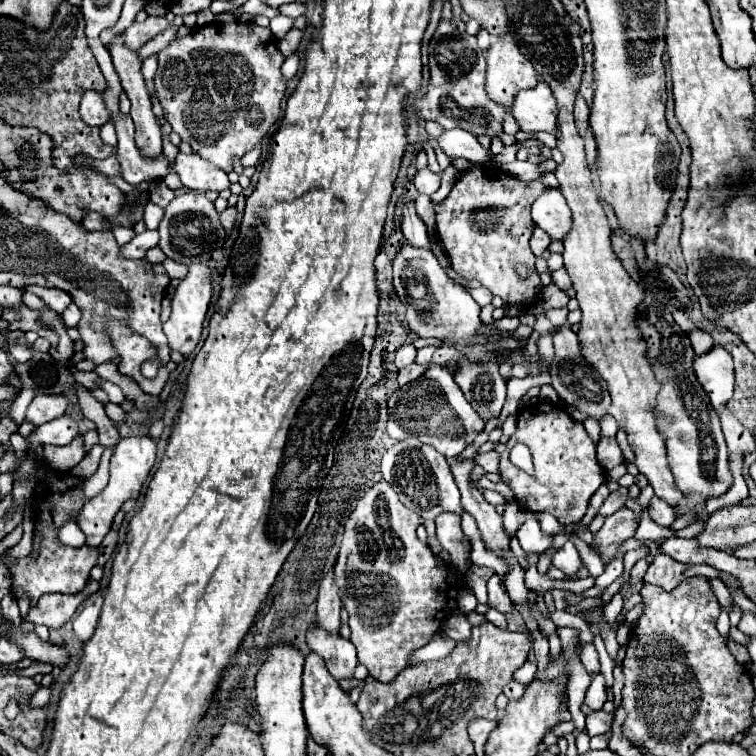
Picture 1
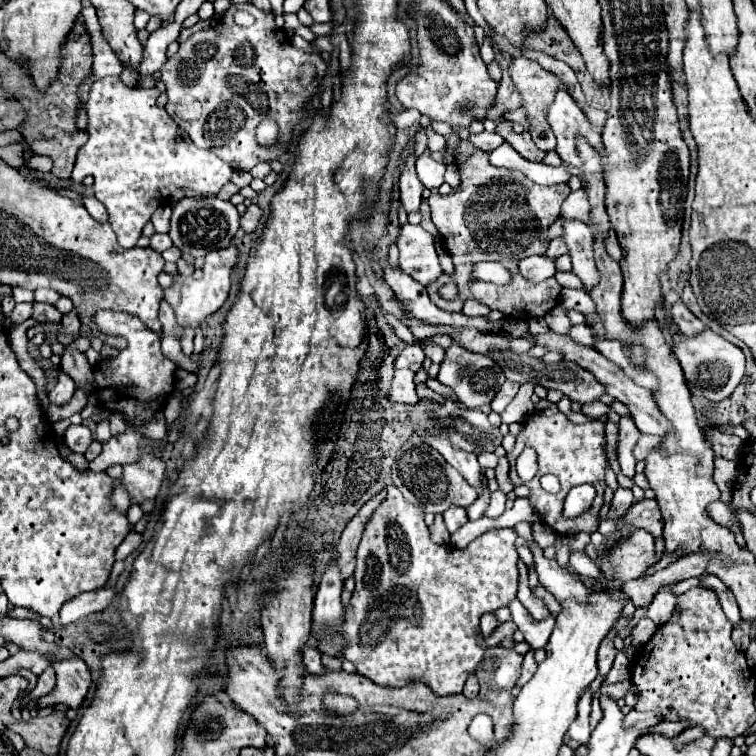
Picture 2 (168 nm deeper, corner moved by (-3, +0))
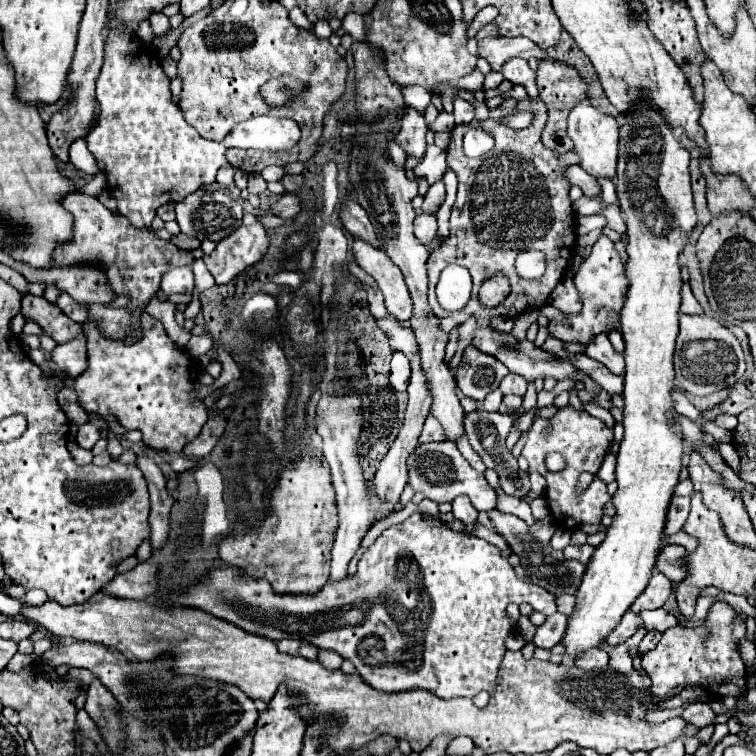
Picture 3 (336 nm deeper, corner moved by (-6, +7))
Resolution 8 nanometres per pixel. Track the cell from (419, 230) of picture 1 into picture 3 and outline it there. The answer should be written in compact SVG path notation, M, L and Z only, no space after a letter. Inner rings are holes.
M404 106L402 114L402 130L396 136L396 142L404 148L404 152L422 158L426 152L426 120L412 106Z

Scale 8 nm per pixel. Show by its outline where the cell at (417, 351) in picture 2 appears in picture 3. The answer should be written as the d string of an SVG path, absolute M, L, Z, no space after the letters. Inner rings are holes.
M386 316L384 318L378 318L376 320L376 326L382 328L384 334L388 334L390 338L390 346L392 350L400 350L404 352L408 358L412 358L416 352L418 352L418 344L414 340L414 332L402 324L388 324L386 328ZM388 330L388 332L386 332Z

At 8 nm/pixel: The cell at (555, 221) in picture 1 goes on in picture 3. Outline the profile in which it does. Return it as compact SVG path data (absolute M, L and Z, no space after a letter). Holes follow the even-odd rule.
M600 236L600 240L592 248L592 254L576 270L574 286L580 294L582 310L578 314L566 314L566 322L550 322L548 324L550 336L558 338L562 342L588 344L594 336L598 336L602 332L618 330L620 310L624 306L624 298L628 292L628 278L626 278L626 270L620 260L620 254L614 248L612 240L608 240L606 236Z

